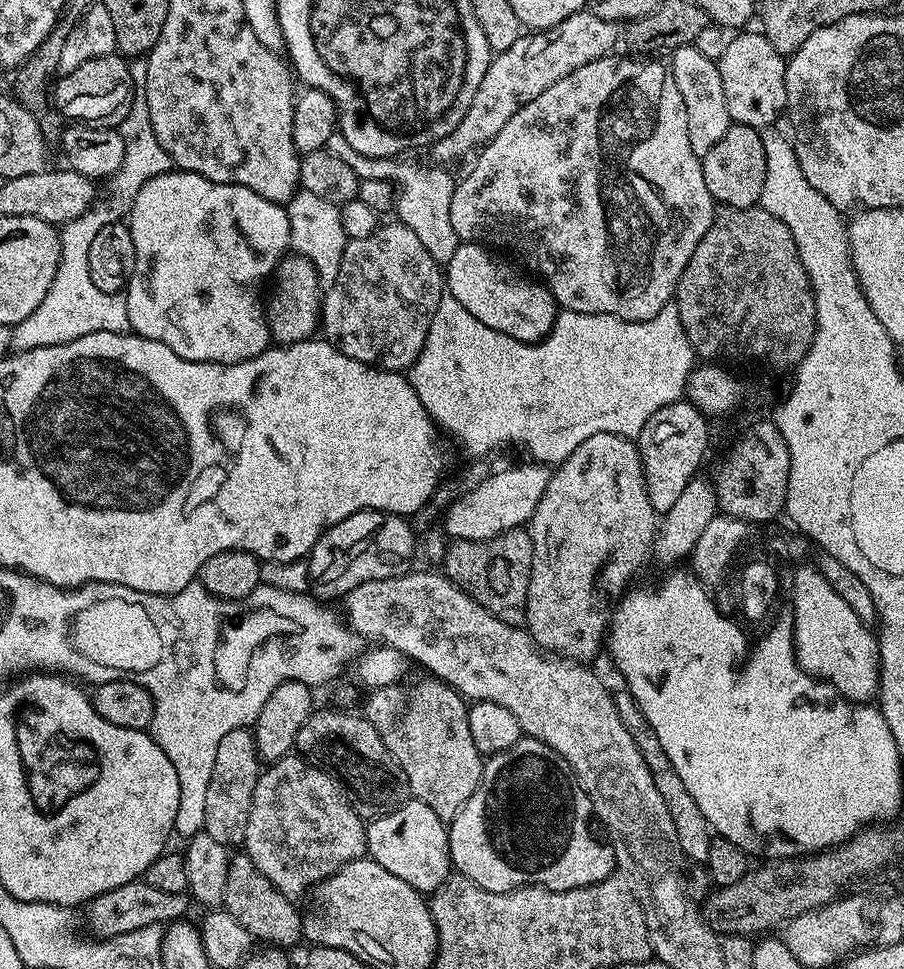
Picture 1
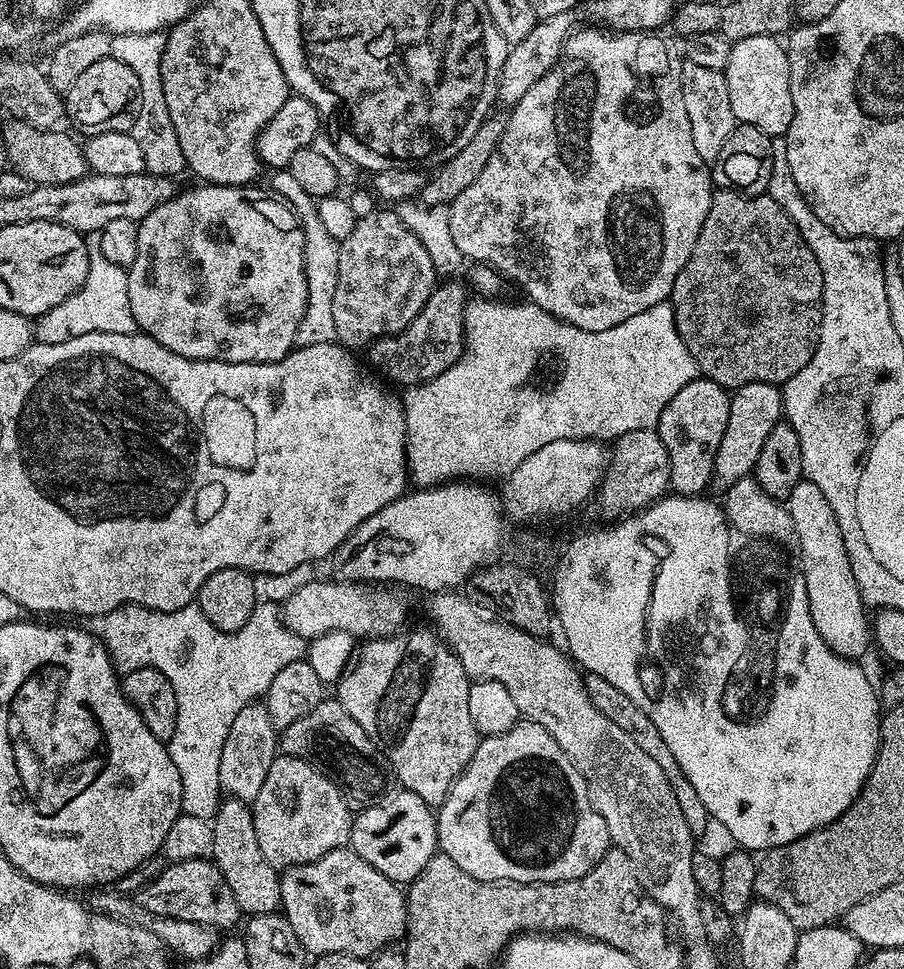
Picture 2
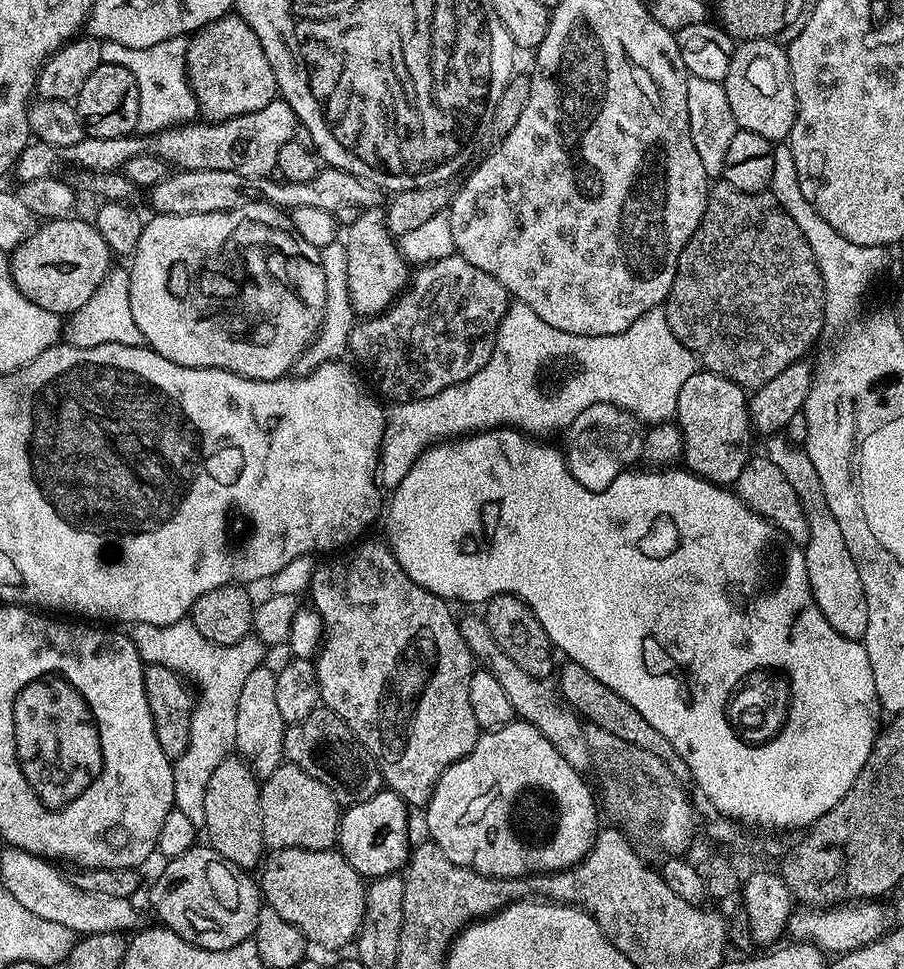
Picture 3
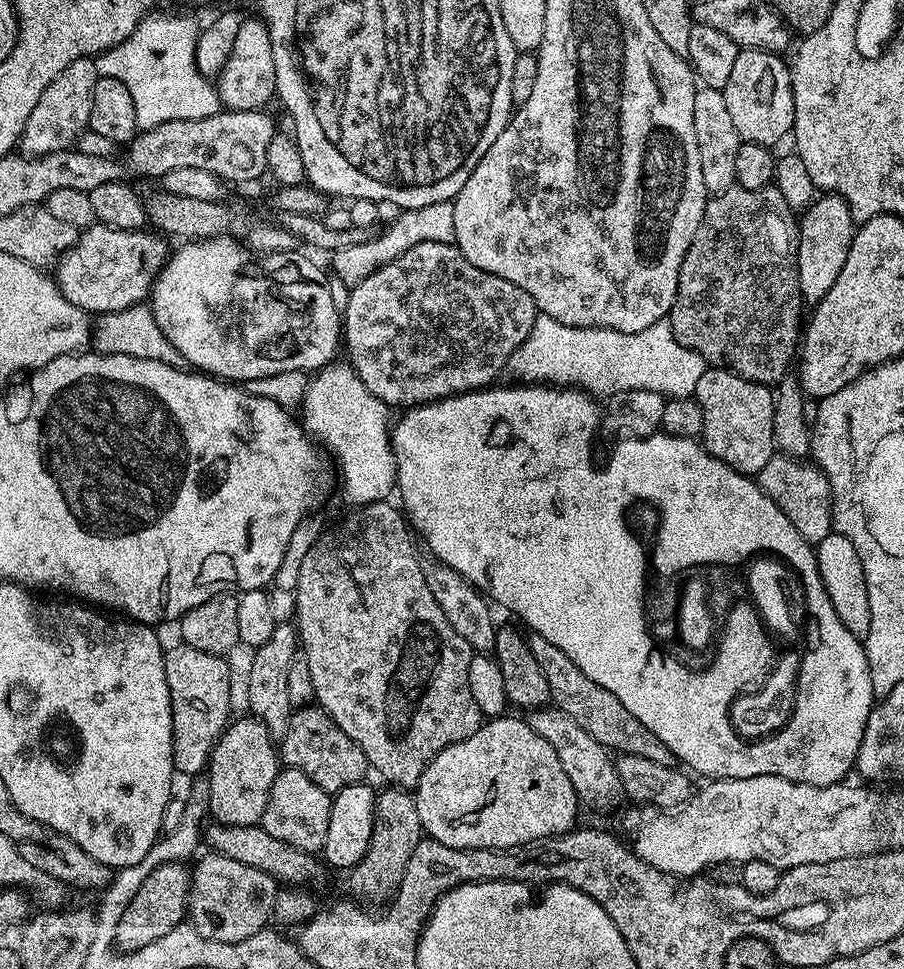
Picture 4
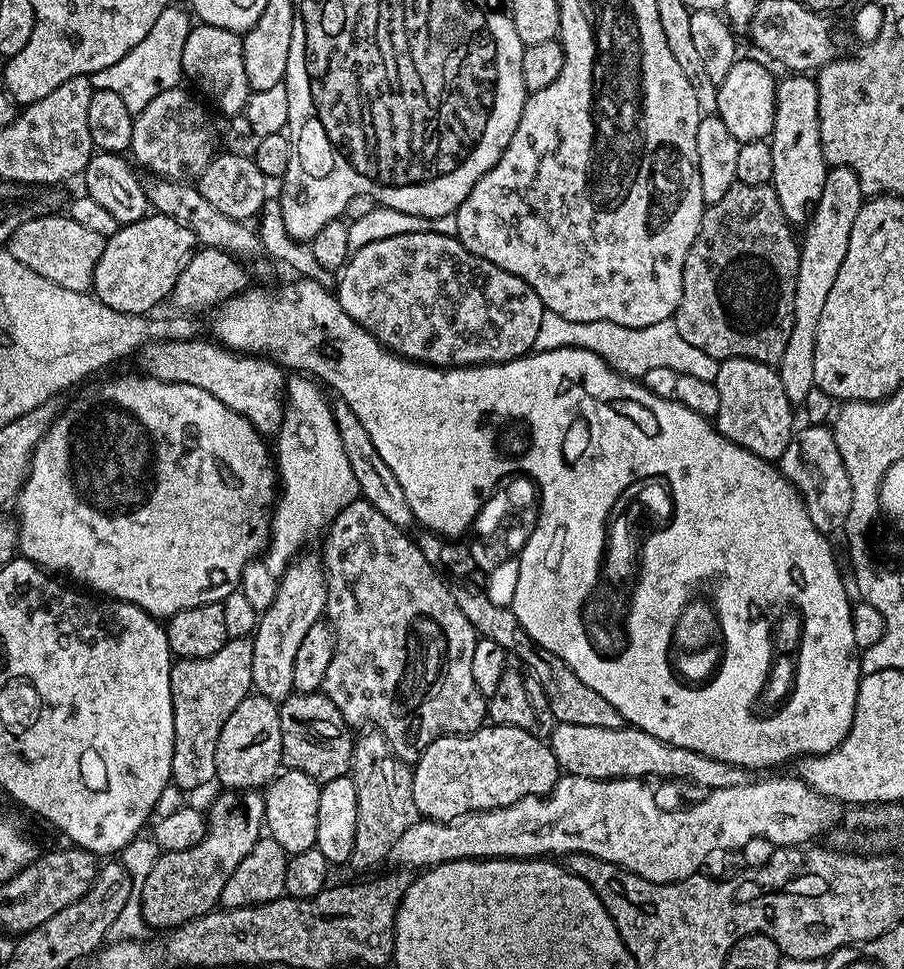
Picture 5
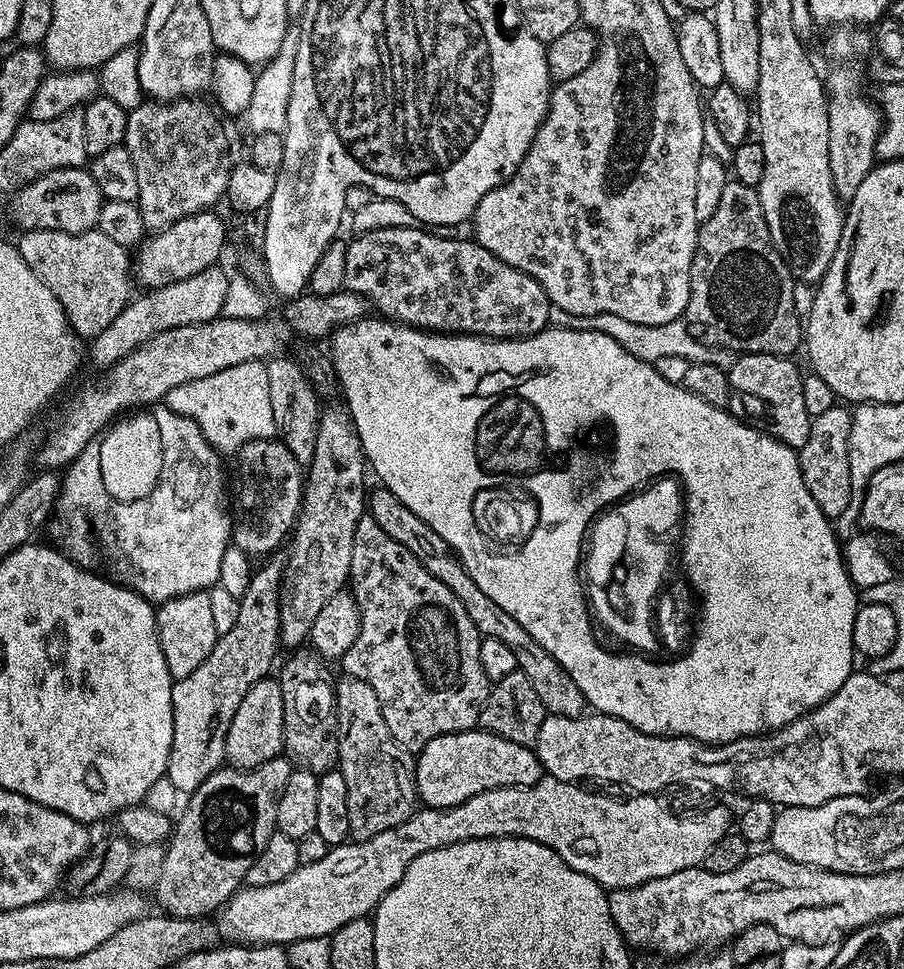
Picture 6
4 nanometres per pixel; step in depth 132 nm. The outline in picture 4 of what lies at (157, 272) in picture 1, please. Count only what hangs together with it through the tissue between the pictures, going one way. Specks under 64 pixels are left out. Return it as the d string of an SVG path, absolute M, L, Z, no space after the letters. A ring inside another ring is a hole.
M214 236L209 240L193 240L181 243L179 247L180 249L177 252L175 249L169 255L164 268L152 282L150 307L158 326L162 330L162 334L166 334L166 338L172 343L174 350L178 350L181 361L185 365L225 382L247 382L270 374L282 374L283 372L312 374L337 359L336 351L339 348L341 351L342 348L342 315L334 308L329 285L324 282L320 284L320 268L314 261L299 256L299 251L296 250L270 252L261 255L259 258L252 258L256 260L244 260L245 245L239 239L230 236Z

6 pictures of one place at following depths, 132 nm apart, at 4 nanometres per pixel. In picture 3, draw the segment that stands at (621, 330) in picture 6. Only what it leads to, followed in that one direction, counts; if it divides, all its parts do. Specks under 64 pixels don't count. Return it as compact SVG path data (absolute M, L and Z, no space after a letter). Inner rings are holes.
M512 302L508 305L508 312L502 318L500 329L496 335L496 345L492 351L490 362L486 362L486 366L482 366L482 370L478 370L478 374L474 374L466 382L450 386L446 390L442 390L438 394L434 394L430 398L422 398L421 400L410 400L399 405L400 408L400 424L404 428L412 428L417 424L418 427L424 428L424 432L416 432L412 436L412 444L416 450L424 450L429 445L435 446L441 442L451 442L457 438L463 438L469 434L484 431L485 428L518 428L525 434L540 434L536 432L556 432L559 428L564 430L571 429L574 421L581 419L587 408L592 408L595 404L603 404L603 406L614 405L619 408L625 408L627 412L632 412L641 420L649 425L662 424L671 421L676 414L678 406L678 390L682 390L682 382L686 382L686 378L690 378L698 371L698 361L696 355L693 354L686 346L682 346L682 342L678 342L678 338L674 338L674 334L668 325L668 319L664 317L663 311L653 310L647 312L645 316L638 317L625 332L619 332L613 336L579 336L578 334L566 334L562 330L558 330L554 326L550 326L546 322L542 322L542 318L538 318L538 314L534 314L534 310L530 310L530 306L519 302Z

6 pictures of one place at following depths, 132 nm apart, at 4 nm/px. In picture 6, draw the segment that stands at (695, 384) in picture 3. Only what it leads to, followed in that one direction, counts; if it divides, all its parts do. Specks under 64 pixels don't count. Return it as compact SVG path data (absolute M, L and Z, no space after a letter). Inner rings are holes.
M774 354L737 355L732 368L727 369L730 382L730 402L727 411L753 428L782 441L786 446L799 450L810 438L812 416L806 412L802 398L804 376L795 359Z

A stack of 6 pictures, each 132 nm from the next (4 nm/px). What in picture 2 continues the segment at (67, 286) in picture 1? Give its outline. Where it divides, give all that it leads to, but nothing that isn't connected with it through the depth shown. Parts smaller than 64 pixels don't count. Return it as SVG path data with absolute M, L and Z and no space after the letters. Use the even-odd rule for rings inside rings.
M164 32L118 34L112 36L110 56L118 62L126 62L126 66L130 66L134 74L138 74L138 87L142 90L142 98L131 134L138 146L142 146L142 158L148 175L176 178L179 177L180 171L185 171L186 165L182 158L182 146L178 146L178 134L174 134L174 126L170 122L170 112L166 110L166 94L162 94L160 63L167 41L168 37ZM99 243L88 244L88 273L86 282L66 302L54 306L46 315L39 317L34 324L34 340L37 344L57 344L70 342L82 334L113 332L114 334L133 334L137 331L136 319L130 310L128 293L128 273L102 258Z

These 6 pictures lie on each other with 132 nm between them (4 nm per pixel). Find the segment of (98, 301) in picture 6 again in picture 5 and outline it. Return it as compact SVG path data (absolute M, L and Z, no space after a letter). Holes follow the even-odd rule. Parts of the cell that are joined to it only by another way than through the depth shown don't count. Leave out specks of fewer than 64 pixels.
M49 214L22 221L12 229L12 238L6 248L22 266L30 266L34 274L42 274L42 278L66 286L66 290L88 292L92 287L94 266L98 266L98 258L102 258L104 241L105 237L94 234L94 230L86 230L67 214Z

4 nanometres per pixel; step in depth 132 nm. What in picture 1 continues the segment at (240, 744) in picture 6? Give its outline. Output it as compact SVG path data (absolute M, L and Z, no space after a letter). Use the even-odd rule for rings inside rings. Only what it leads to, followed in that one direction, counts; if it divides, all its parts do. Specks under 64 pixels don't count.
M246 854L233 855L228 861L226 870L226 894L222 905L223 911L229 912L252 936L253 941L259 942L264 946L273 946L281 950L289 950L296 943L304 940L304 918L301 909L293 901L284 896L254 866L254 862ZM261 940L261 941L260 941Z

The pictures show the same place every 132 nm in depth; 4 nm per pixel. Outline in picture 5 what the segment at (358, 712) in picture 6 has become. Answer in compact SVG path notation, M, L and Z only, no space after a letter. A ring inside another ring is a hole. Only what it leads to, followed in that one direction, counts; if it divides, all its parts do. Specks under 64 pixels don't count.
M368 730L365 736L355 737L350 775L354 790L358 790L358 826L354 830L350 864L364 872L367 868L378 867L384 859L387 861L391 857L398 838L402 838L402 834L416 824L420 811L418 806L414 806L412 768L396 757L382 733Z

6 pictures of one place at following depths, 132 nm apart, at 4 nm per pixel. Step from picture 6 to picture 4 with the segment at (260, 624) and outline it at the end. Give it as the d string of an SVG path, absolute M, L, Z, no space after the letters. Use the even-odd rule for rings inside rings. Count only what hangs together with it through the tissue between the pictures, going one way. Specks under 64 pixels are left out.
M169 647L164 654L166 682L172 699L172 766L177 773L185 772L196 778L207 769L212 750L230 723L232 672L224 656L179 647Z

